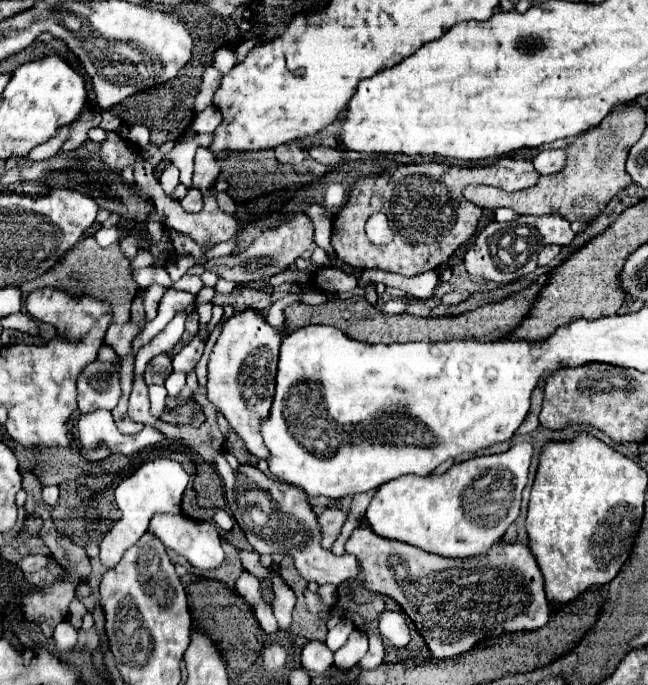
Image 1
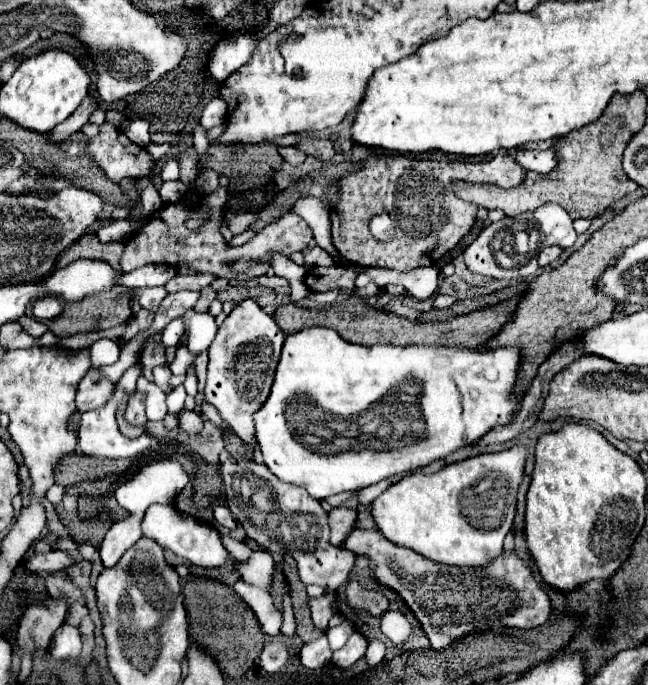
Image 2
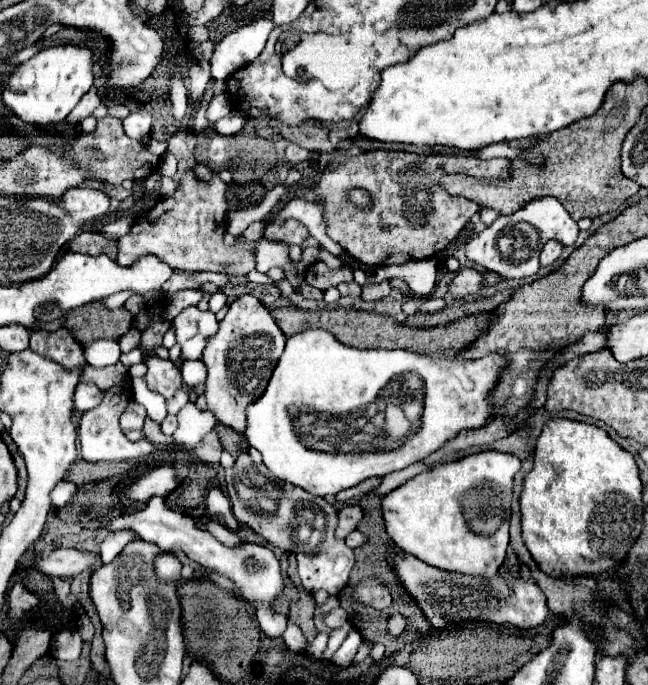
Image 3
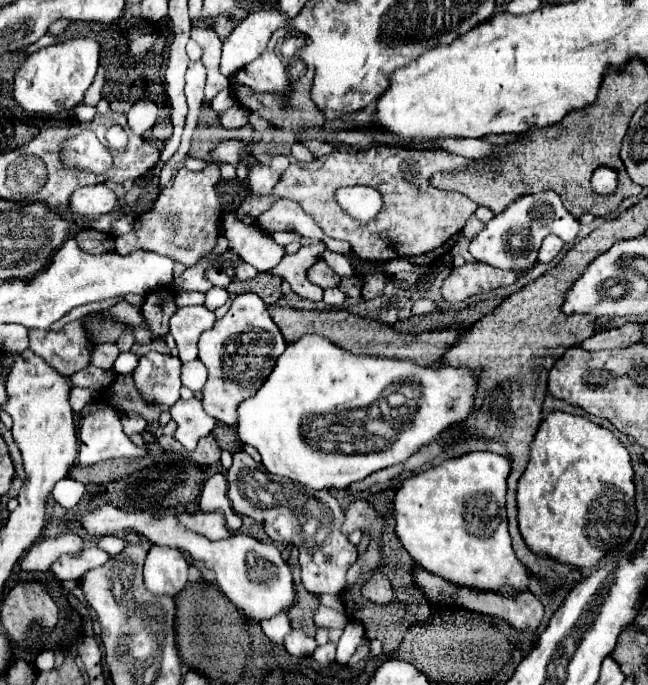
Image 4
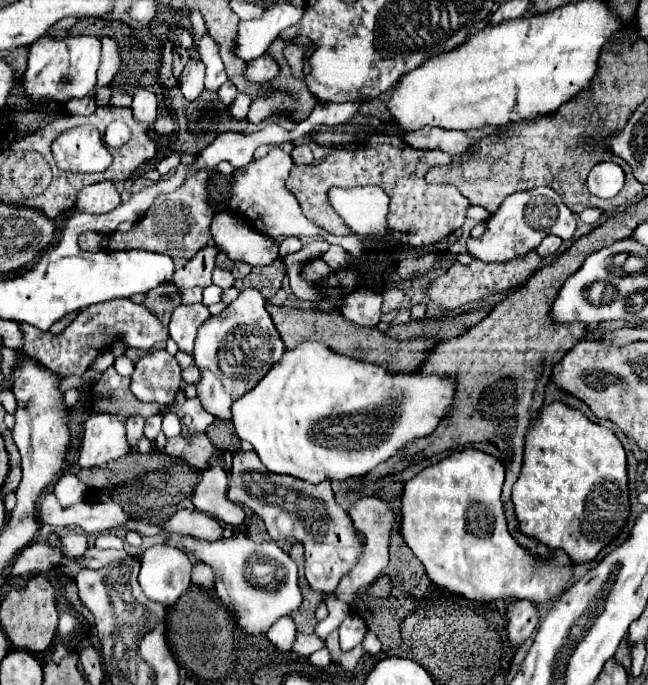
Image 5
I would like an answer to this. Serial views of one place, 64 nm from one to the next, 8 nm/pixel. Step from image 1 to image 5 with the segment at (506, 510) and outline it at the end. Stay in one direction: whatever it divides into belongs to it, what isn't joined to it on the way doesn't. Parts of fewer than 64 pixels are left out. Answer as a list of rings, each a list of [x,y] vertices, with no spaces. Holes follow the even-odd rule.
[[[464,448],[450,454],[438,464],[426,466],[412,480],[406,482],[402,494],[402,526],[400,532],[416,558],[424,564],[428,578],[454,594],[460,594],[472,602],[490,604],[506,598],[530,600],[540,606],[562,594],[574,578],[574,562],[560,548],[552,548],[550,556],[540,556],[522,548],[506,528],[500,492],[496,480],[504,480],[504,466],[494,456],[476,448]]]

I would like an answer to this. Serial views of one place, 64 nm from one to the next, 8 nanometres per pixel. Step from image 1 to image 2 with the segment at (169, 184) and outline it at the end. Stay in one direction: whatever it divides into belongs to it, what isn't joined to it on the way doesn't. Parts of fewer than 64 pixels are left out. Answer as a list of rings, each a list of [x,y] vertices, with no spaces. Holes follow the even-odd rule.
[[[174,158],[166,160],[164,166],[162,166],[162,170],[160,170],[160,178],[162,178],[162,180],[176,180],[178,176],[180,176],[180,170],[178,170],[176,160],[174,160]]]

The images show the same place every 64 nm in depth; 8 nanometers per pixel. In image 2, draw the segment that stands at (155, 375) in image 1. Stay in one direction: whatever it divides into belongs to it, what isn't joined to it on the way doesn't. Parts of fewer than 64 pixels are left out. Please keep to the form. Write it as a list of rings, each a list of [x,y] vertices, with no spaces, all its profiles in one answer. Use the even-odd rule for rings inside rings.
[[[162,332],[152,334],[152,336],[148,336],[148,340],[142,346],[142,358],[140,358],[140,362],[144,364],[144,376],[148,380],[152,380],[150,376],[152,376],[152,368],[156,364],[166,364],[166,360],[164,360],[164,346],[160,344],[162,342],[160,338],[162,338]]]

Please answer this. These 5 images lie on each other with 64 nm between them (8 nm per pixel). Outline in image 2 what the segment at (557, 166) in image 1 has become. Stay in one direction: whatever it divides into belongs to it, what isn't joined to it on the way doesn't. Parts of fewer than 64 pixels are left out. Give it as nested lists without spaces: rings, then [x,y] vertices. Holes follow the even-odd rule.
[[[502,148],[500,152],[512,156],[526,170],[534,170],[540,174],[550,172],[556,166],[556,154],[552,150],[520,150],[520,148]]]

